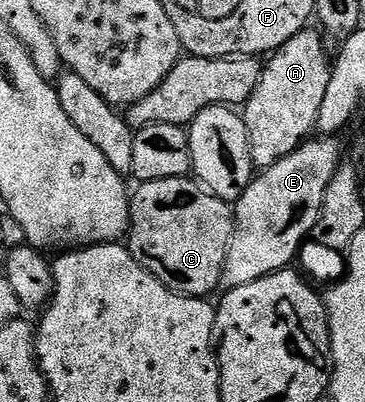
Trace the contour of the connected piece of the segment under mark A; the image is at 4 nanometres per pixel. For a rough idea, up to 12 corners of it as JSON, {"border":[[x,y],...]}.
{"border":[[303,28],[244,105],[255,169],[315,131],[332,56]]}

